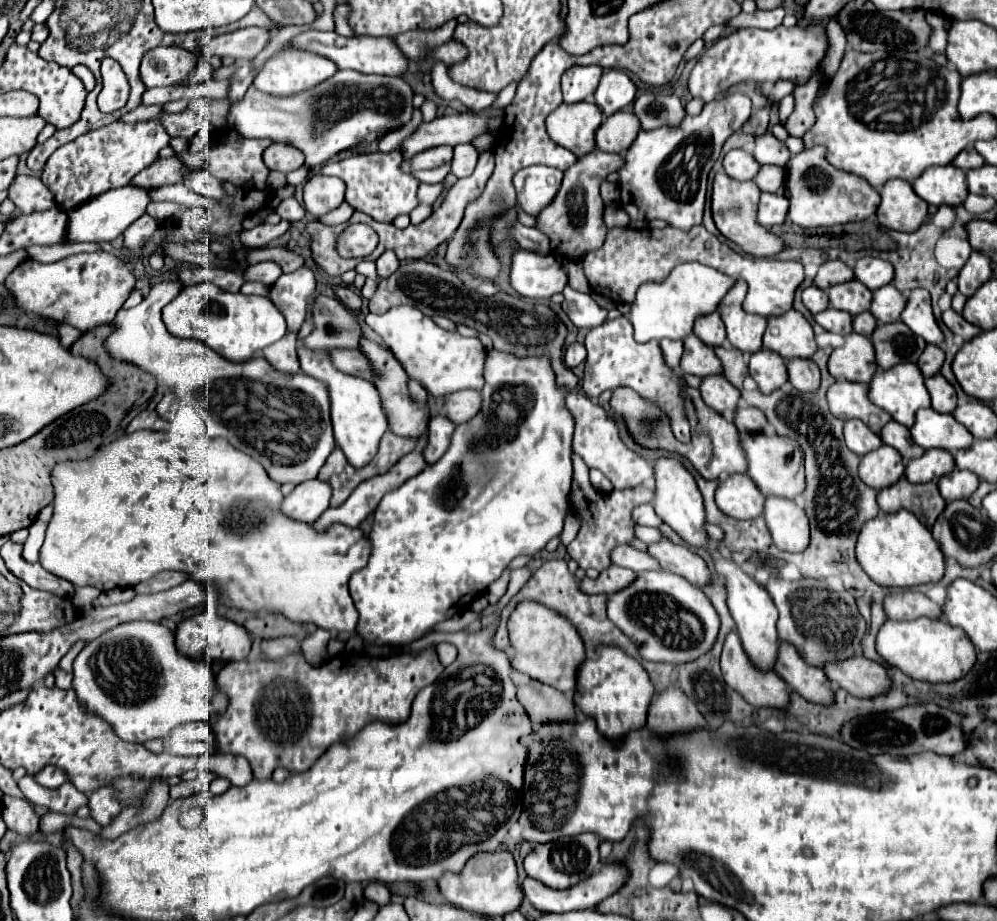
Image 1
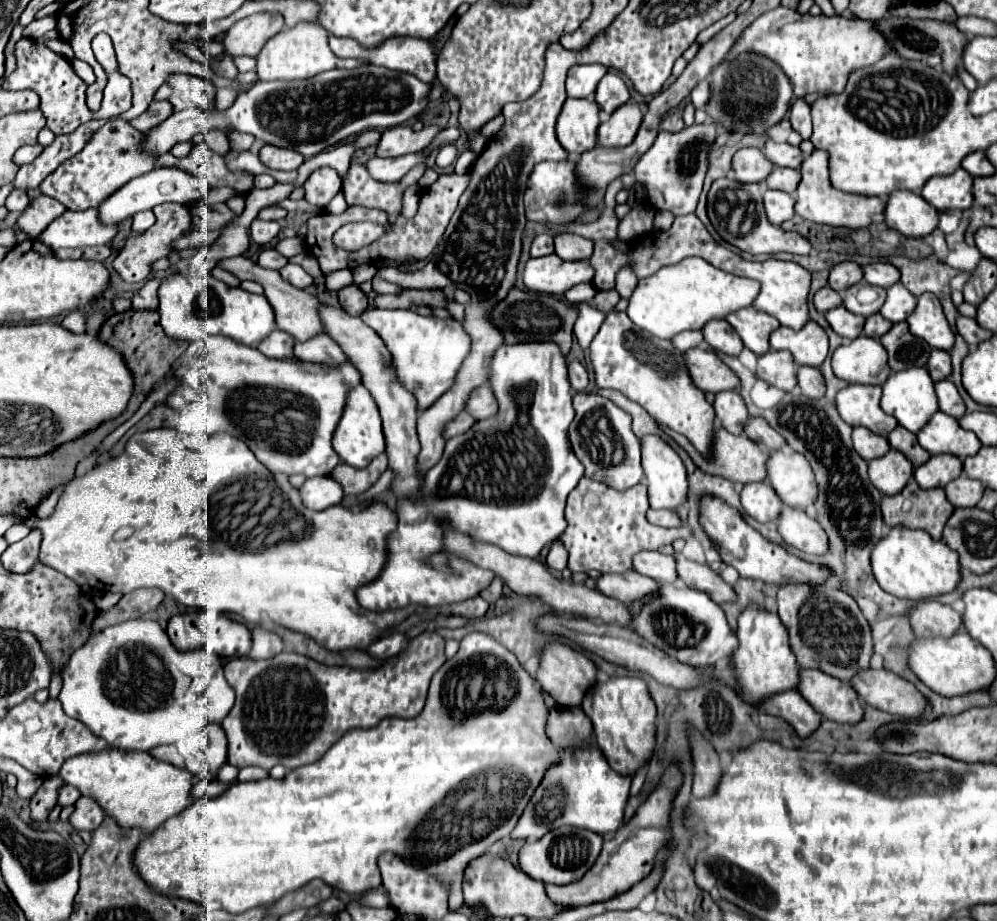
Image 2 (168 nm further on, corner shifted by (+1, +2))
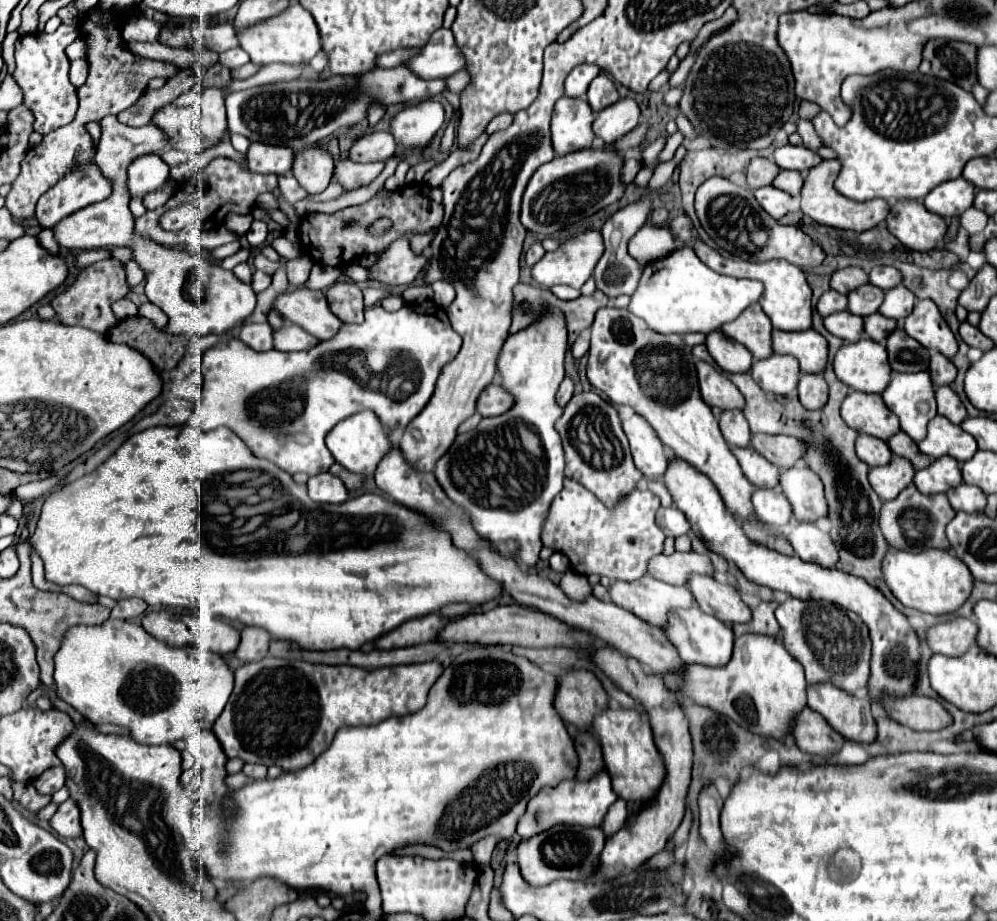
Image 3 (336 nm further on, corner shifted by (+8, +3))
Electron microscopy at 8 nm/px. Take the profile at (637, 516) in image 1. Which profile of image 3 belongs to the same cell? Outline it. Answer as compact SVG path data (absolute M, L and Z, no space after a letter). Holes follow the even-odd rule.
M661 506L655 514L655 520L657 520L659 528L665 532L665 536L677 538L677 536L683 536L689 532L689 522L677 506L669 506L669 508Z

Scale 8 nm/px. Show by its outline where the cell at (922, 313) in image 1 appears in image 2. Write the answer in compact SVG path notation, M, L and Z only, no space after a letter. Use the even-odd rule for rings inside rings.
M932 293L918 297L916 309L906 321L910 325L910 333L924 339L930 347L944 351L954 347L954 333L942 313L940 301Z

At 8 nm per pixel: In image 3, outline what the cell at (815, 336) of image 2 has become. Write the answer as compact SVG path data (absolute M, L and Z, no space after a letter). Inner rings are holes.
M813 328L801 332L773 330L773 352L799 360L801 372L821 374L827 364L827 340Z

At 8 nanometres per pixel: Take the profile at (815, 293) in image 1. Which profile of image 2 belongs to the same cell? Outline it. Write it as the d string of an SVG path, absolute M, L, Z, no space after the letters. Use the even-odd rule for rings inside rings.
M824 287L814 295L814 305L820 313L826 313L826 311L842 305L842 295L830 287Z

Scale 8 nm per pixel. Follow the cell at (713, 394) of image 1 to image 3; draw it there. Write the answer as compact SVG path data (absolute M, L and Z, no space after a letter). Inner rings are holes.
M721 410L719 428L721 428L721 434L727 440L727 444L749 446L751 432L749 432L747 420L743 418L741 410Z

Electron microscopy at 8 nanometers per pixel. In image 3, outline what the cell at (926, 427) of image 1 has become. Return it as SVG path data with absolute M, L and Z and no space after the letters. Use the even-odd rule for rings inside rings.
M935 416L929 426L927 426L927 436L917 442L919 450L923 450L923 454L935 458L941 456L951 456L959 462L965 462L967 458L973 458L973 454L977 452L977 442L971 434L963 432L961 426L951 424L945 416Z

